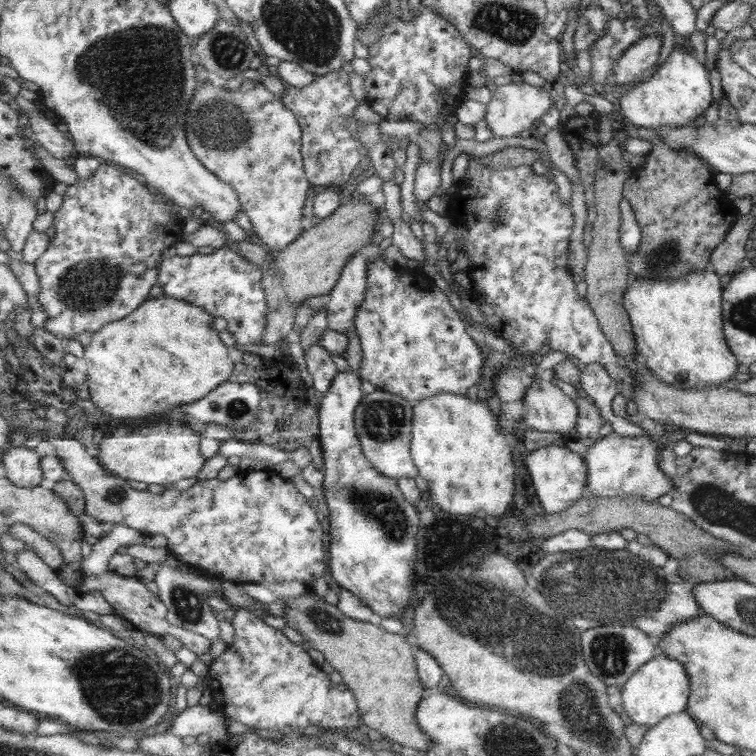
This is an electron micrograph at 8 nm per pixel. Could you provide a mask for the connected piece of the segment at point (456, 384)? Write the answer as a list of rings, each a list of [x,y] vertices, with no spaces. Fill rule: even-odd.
[[[377,242],[369,244],[369,246],[363,246],[363,254],[365,254],[365,260],[367,262],[374,262],[368,264],[368,288],[366,293],[366,300],[363,307],[359,310],[357,318],[355,318],[356,334],[359,337],[361,350],[362,350],[362,362],[359,370],[359,376],[361,379],[373,384],[377,389],[381,389],[385,392],[398,393],[399,396],[406,398],[411,402],[423,401],[424,398],[431,398],[431,396],[437,396],[441,392],[453,392],[459,394],[459,396],[465,396],[473,386],[477,386],[481,380],[483,380],[483,368],[485,368],[485,354],[481,350],[481,346],[475,342],[476,335],[469,334],[467,332],[467,326],[463,321],[462,315],[455,310],[455,306],[451,304],[449,296],[445,294],[437,284],[433,284],[433,280],[429,280],[421,274],[410,271],[404,268],[389,268],[385,264],[383,256],[384,250],[377,247]]]

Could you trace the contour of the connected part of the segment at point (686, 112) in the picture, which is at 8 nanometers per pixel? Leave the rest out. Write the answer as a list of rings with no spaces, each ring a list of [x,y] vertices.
[[[677,44],[662,66],[647,81],[631,84],[628,92],[617,100],[618,115],[625,120],[643,128],[659,128],[659,126],[683,126],[690,124],[695,116],[703,114],[711,100],[708,71],[695,60],[694,56],[681,52]]]

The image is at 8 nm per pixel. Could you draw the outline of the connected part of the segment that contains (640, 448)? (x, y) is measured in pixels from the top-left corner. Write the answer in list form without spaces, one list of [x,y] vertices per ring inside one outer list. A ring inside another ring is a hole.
[[[648,431],[639,437],[623,437],[612,432],[597,442],[583,454],[587,467],[587,488],[594,490],[595,497],[617,497],[639,495],[643,501],[655,501],[671,490],[671,477],[659,469],[659,452],[666,448],[649,439]]]

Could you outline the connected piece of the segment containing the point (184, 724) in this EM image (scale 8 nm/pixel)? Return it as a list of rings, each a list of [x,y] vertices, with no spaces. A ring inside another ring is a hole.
[[[190,706],[171,716],[172,721],[168,732],[181,736],[181,738],[193,739],[196,736],[207,734],[215,739],[222,732],[229,721],[222,711],[211,711],[209,706]]]

